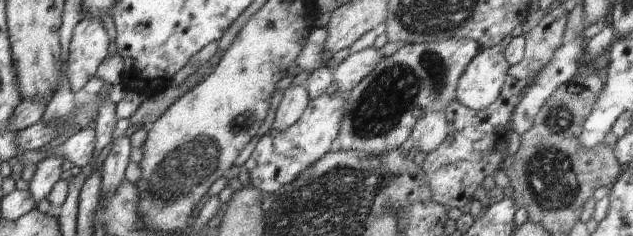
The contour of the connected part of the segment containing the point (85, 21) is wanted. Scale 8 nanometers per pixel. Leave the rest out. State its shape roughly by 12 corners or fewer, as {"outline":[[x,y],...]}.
{"outline":[[83,17],[66,59],[68,84],[83,90],[108,56],[102,21]]}

